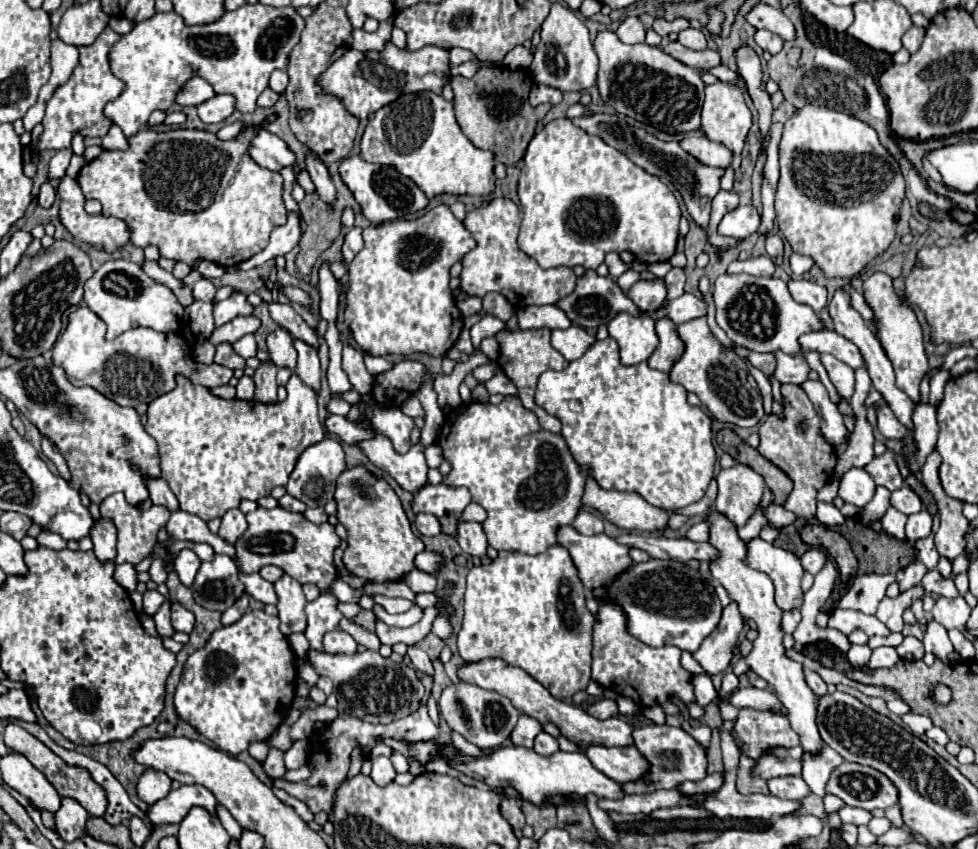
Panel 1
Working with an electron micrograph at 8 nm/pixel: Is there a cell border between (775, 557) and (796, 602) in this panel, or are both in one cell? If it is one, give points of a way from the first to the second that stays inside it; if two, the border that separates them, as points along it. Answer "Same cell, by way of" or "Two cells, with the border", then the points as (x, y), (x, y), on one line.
Same cell, by way of (792, 589)

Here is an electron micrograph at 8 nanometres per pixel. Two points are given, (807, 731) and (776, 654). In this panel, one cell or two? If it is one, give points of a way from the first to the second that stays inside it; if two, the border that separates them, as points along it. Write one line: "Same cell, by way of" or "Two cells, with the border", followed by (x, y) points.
Same cell, by way of (790, 694)

